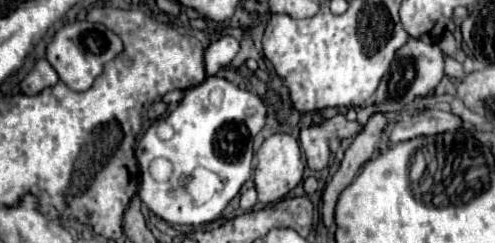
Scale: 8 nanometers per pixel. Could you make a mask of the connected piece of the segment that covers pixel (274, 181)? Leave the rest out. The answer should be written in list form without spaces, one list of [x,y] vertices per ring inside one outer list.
[[[276,133],[276,135],[268,137],[256,151],[256,157],[258,157],[258,163],[254,169],[254,183],[256,183],[256,191],[258,191],[258,201],[274,203],[274,201],[282,199],[286,193],[290,193],[302,181],[302,173],[304,173],[302,153],[300,153],[298,141],[292,135]]]

